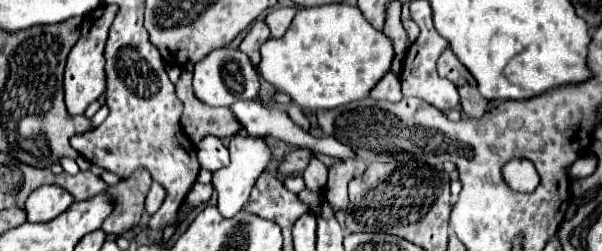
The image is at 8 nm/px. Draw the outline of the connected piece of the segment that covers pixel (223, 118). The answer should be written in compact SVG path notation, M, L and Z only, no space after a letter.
M182 73L180 81L176 83L176 95L184 103L182 127L194 143L204 135L232 137L240 131L240 123L232 117L232 111L228 111L226 107L210 107L196 99L192 91L192 73Z

